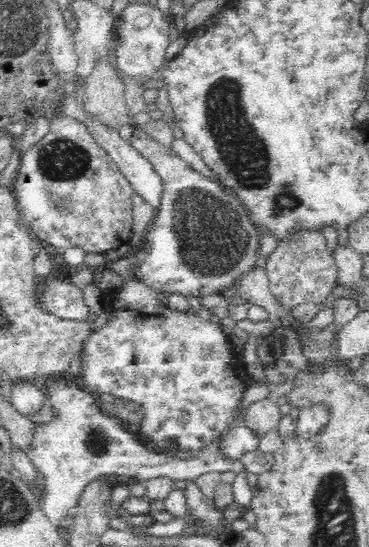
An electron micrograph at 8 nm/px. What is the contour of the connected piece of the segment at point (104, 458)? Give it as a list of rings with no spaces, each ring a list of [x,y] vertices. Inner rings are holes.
[[[61,375],[45,380],[42,386],[47,402],[52,407],[52,420],[48,424],[34,425],[27,453],[34,468],[44,477],[41,507],[55,524],[76,508],[84,490],[104,474],[124,474],[132,481],[145,483],[157,476],[168,476],[175,481],[194,481],[207,472],[237,473],[244,469],[239,459],[232,459],[220,451],[223,434],[218,435],[212,444],[200,449],[197,456],[190,454],[189,458],[180,459],[173,453],[167,455],[149,451],[121,420],[101,410],[100,394],[87,390],[80,379],[67,380]]]

